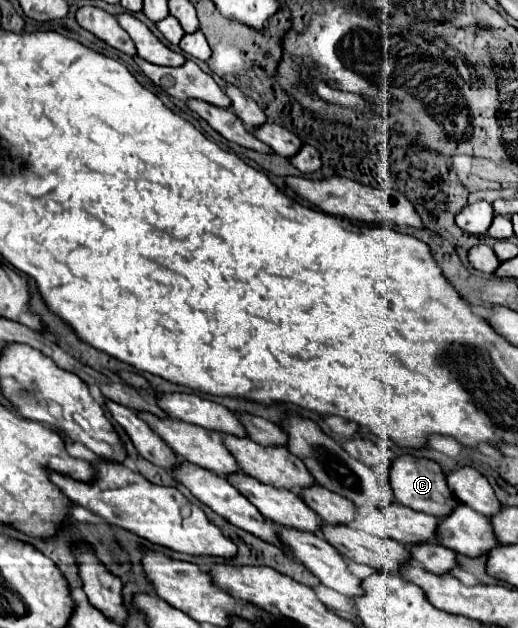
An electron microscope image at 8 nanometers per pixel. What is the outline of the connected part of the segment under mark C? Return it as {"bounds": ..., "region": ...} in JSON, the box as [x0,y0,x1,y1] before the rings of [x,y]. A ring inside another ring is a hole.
{"bounds":[388,453,458,517],"region":[[[404,453],[404,455],[392,459],[388,475],[390,475],[390,487],[396,495],[396,501],[414,511],[422,511],[422,513],[428,513],[434,517],[446,517],[452,511],[452,507],[458,503],[446,485],[446,477],[444,477],[442,469],[438,467],[438,463],[434,463],[430,459],[422,459],[422,457]]]}

